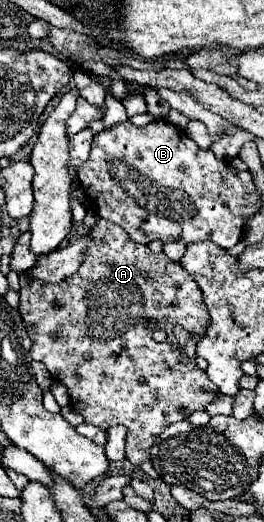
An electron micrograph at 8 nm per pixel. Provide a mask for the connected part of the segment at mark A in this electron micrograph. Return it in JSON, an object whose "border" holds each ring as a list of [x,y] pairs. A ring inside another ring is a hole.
{"border":[[[98,218],[96,226],[90,230],[88,236],[92,238],[92,242],[90,242],[90,246],[84,250],[84,260],[82,260],[78,272],[72,274],[72,276],[68,276],[62,284],[40,284],[40,282],[36,282],[36,280],[30,280],[24,272],[20,274],[20,286],[22,286],[22,288],[20,288],[20,306],[18,306],[18,312],[20,312],[22,320],[24,320],[24,326],[26,326],[28,336],[30,336],[30,340],[32,340],[32,348],[30,348],[32,360],[42,362],[54,380],[64,382],[64,384],[68,386],[70,402],[72,402],[72,406],[76,406],[74,410],[78,410],[78,412],[84,416],[84,422],[94,424],[94,426],[98,426],[98,428],[110,428],[110,426],[116,426],[116,424],[126,426],[126,428],[128,428],[128,434],[126,434],[126,458],[128,458],[134,466],[138,466],[140,462],[150,460],[150,458],[148,458],[148,450],[150,450],[150,446],[152,446],[152,440],[156,440],[156,436],[158,436],[166,426],[170,426],[170,424],[174,424],[174,422],[178,422],[178,420],[186,420],[186,418],[188,418],[192,412],[196,412],[196,410],[204,410],[204,406],[210,404],[212,400],[216,400],[218,394],[220,394],[220,392],[216,390],[216,386],[212,386],[212,380],[208,378],[208,374],[206,374],[204,370],[200,370],[198,364],[196,364],[196,342],[206,334],[206,330],[208,330],[208,326],[210,326],[210,314],[208,314],[208,308],[204,306],[200,288],[196,286],[196,282],[192,280],[192,276],[180,266],[180,262],[170,260],[170,258],[164,256],[162,252],[160,252],[160,254],[154,254],[154,252],[152,252],[148,246],[144,246],[144,244],[134,244],[134,242],[128,238],[128,234],[124,234],[124,230],[120,230],[120,226],[116,226],[116,224],[108,222],[108,220],[102,220],[102,218]],[[174,326],[182,326],[184,330],[188,330],[188,332],[192,334],[190,340],[188,340],[188,346],[186,346],[186,350],[184,350],[186,356],[190,358],[190,362],[186,362],[186,364],[178,362],[178,354],[180,354],[180,352],[178,352],[178,350],[172,350],[172,344],[168,344],[168,342],[166,342],[166,344],[158,344],[158,342],[154,342],[154,338],[152,338],[152,332],[154,332],[154,330],[162,328],[162,330],[166,330],[166,332],[172,332]]]}

